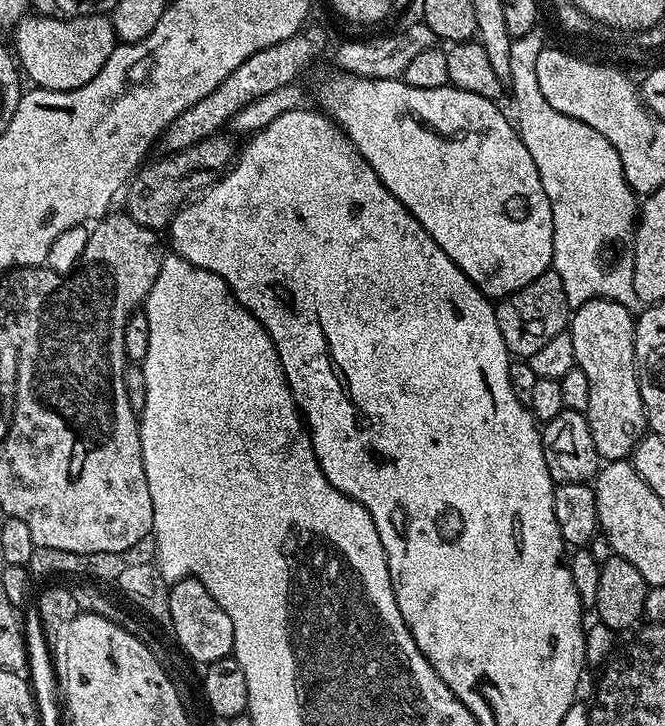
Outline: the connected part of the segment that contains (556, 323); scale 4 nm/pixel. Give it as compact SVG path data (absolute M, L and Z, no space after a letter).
M551 270L534 278L534 282L522 286L522 290L503 297L495 309L498 330L502 330L502 338L509 353L516 358L533 356L541 346L550 342L550 338L565 331L570 324L570 305L566 290L562 290L562 278L558 278L558 274Z

